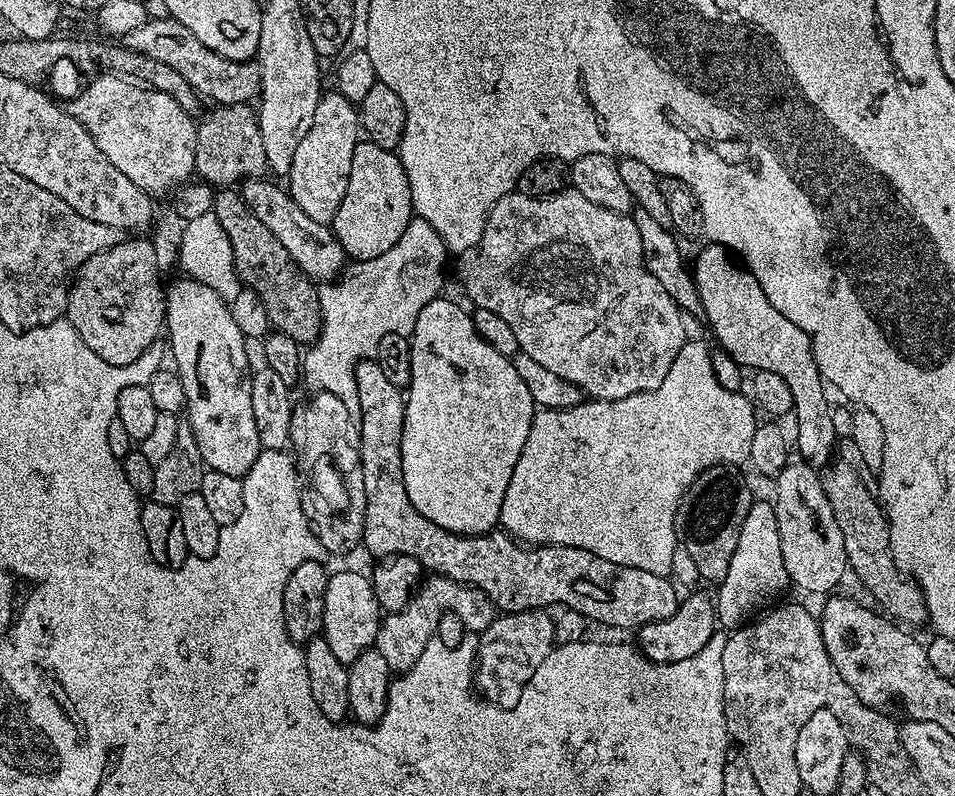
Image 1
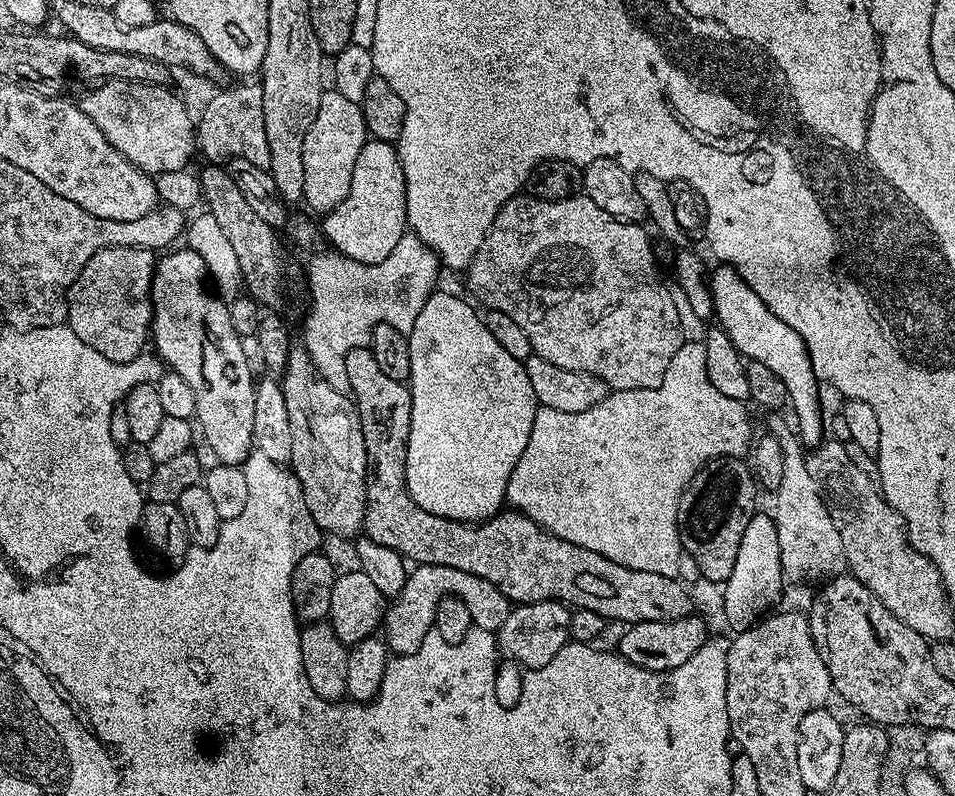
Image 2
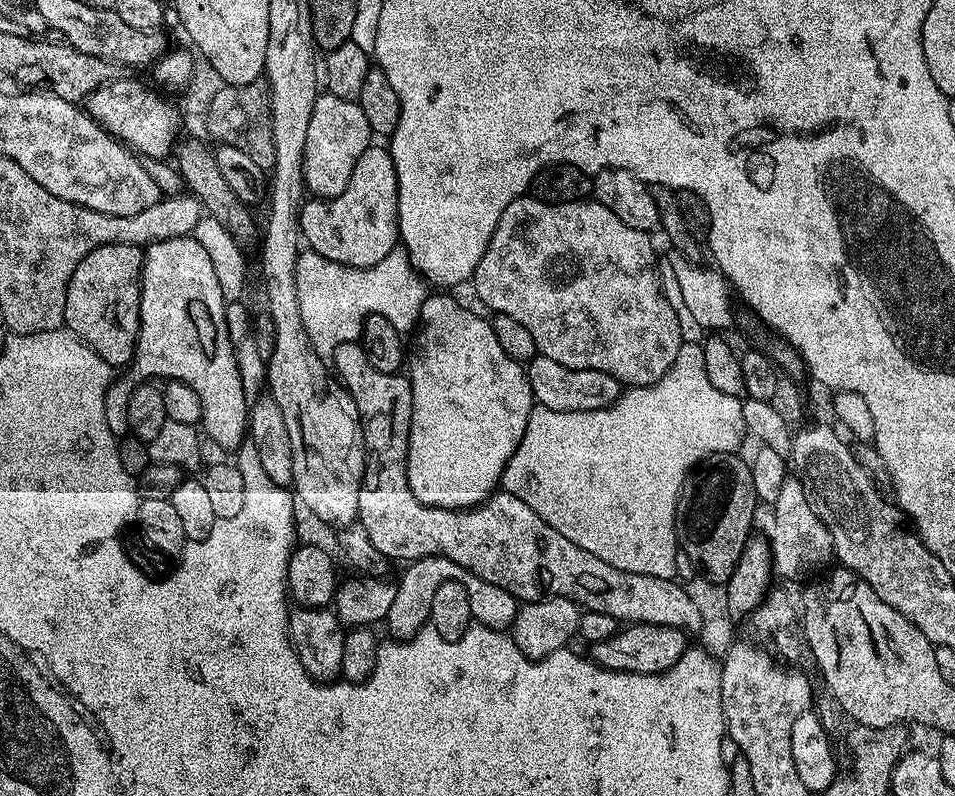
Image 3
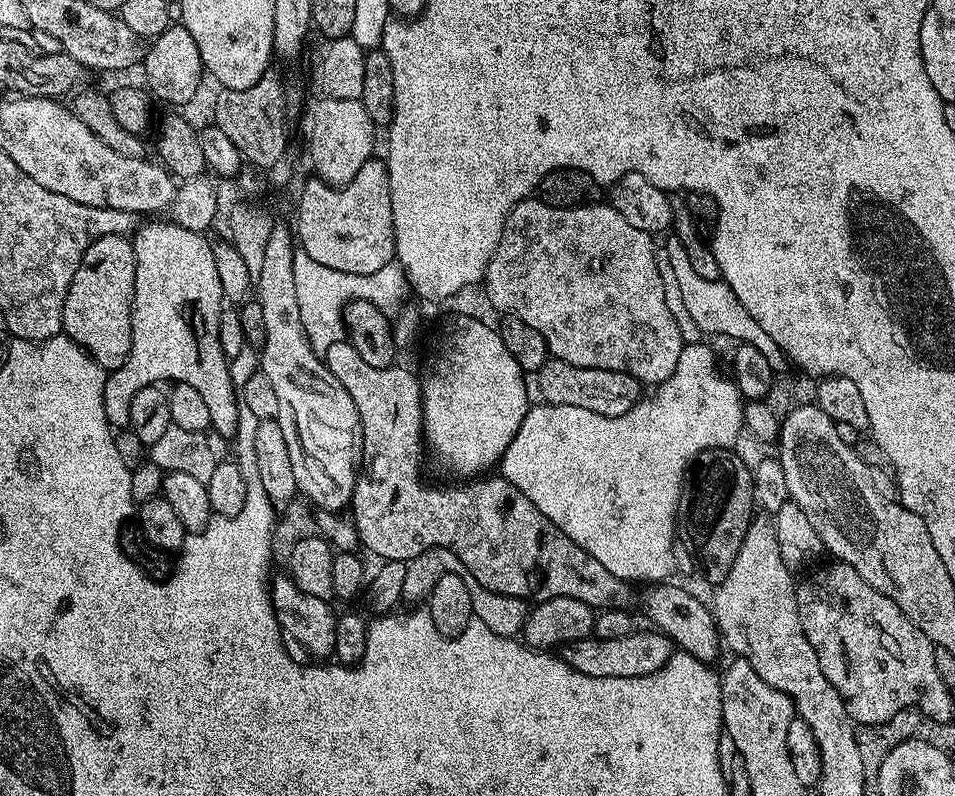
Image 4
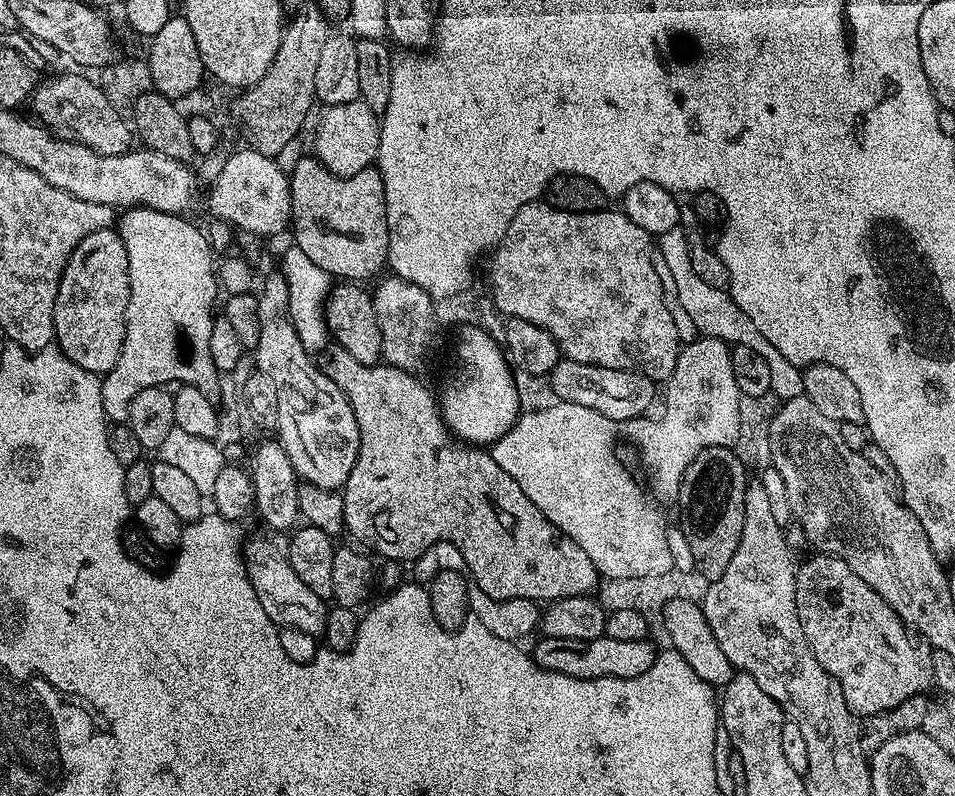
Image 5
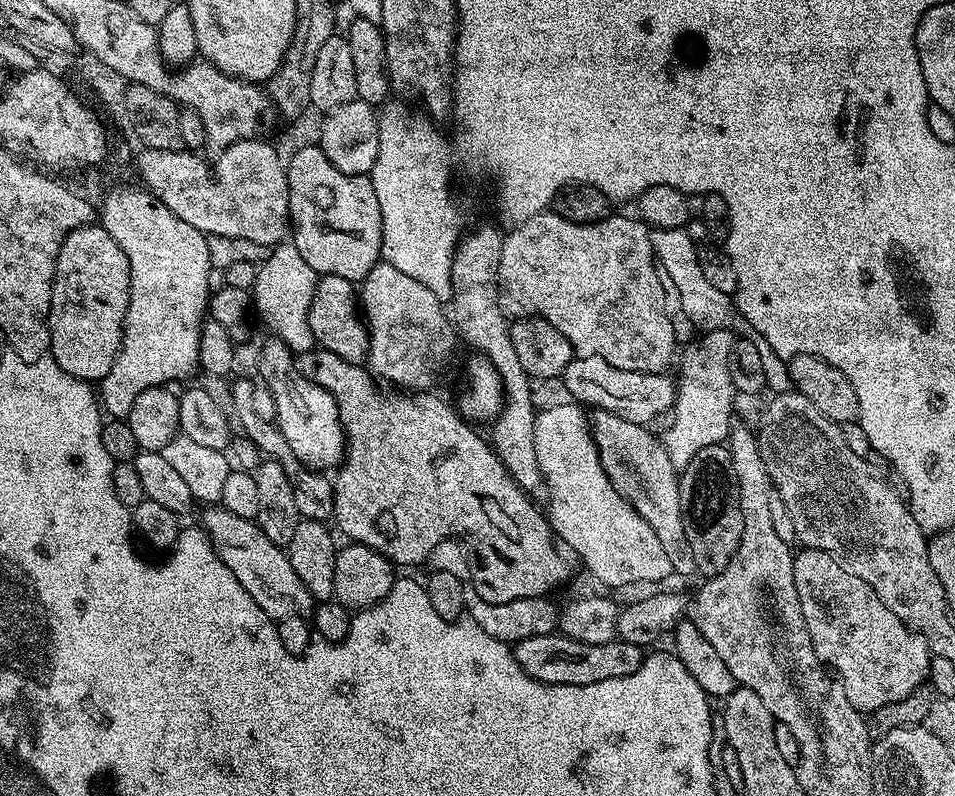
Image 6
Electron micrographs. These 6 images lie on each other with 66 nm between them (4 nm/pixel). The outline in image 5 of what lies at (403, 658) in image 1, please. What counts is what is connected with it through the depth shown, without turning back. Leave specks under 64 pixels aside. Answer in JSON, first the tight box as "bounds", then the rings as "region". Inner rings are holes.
{"bounds":[414,540,542,642],"region":[[[445,540],[438,542],[434,546],[430,546],[430,550],[426,550],[414,561],[414,568],[416,568],[417,576],[415,579],[420,582],[429,582],[444,570],[454,570],[455,573],[460,574],[465,579],[466,589],[469,590],[471,615],[475,617],[483,631],[494,634],[497,640],[520,642],[523,636],[537,631],[542,615],[541,605],[534,600],[495,600],[482,594],[482,586],[478,586],[478,582],[474,582],[474,574],[470,574],[470,570],[466,566],[466,558],[462,558],[458,546]]]}

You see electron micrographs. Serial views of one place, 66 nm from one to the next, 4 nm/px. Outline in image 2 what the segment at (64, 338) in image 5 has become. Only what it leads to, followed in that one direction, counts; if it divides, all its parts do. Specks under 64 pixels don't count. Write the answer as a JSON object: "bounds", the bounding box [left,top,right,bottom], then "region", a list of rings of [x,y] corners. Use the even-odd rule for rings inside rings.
{"bounds":[68,248,157,362],"region":[[[107,248],[98,250],[68,288],[68,319],[73,336],[94,346],[104,360],[130,362],[141,359],[144,343],[152,330],[152,276],[157,253],[150,248]]]}

